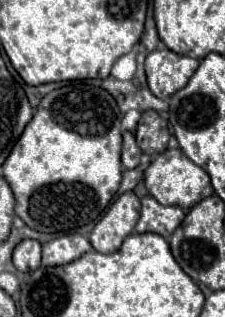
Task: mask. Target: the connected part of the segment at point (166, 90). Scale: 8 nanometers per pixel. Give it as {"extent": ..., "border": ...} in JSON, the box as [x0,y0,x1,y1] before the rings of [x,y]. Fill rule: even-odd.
{"extent":[146,49,198,99],"border":[[[170,49],[152,51],[146,57],[148,87],[160,99],[168,99],[172,93],[182,89],[196,69],[198,69],[198,59],[178,55]]]}

